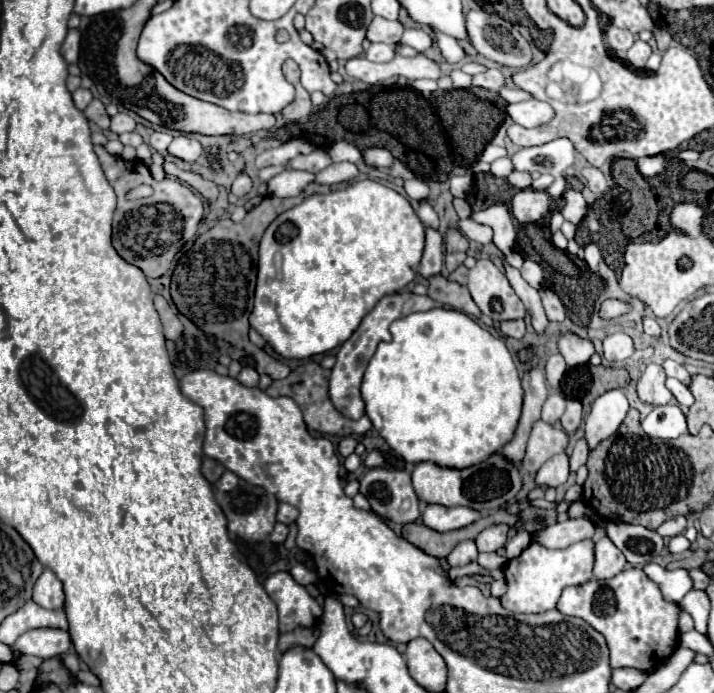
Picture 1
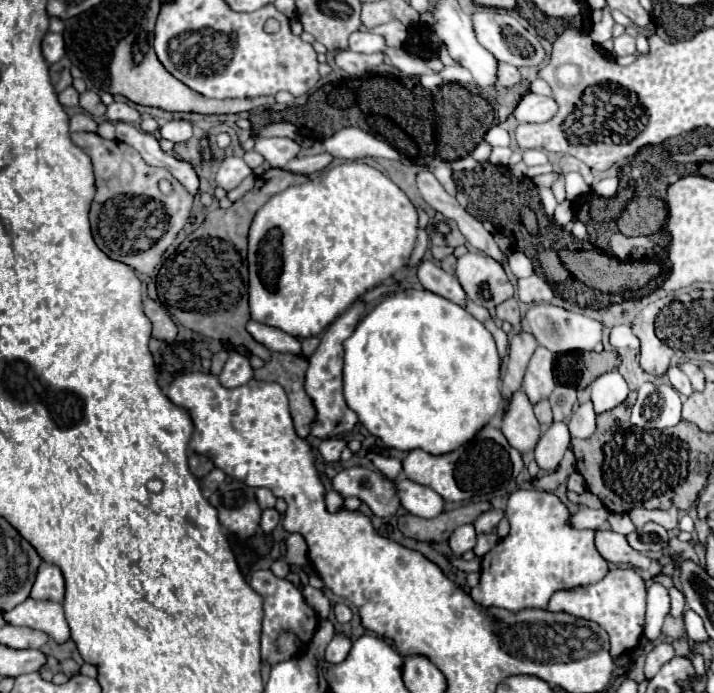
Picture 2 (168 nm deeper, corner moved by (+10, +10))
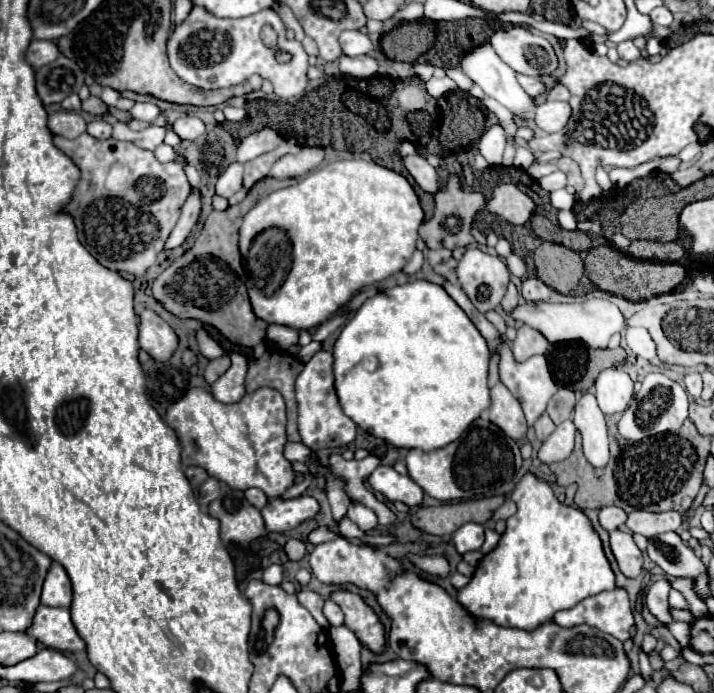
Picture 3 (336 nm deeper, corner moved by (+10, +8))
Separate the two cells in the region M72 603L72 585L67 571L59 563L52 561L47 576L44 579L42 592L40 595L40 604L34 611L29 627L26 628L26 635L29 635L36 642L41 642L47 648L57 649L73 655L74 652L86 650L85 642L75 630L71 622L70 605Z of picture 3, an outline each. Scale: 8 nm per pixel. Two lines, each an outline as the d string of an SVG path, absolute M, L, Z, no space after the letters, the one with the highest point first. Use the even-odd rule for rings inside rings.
M52 561L43 582L40 604L55 608L70 608L71 603L72 585L69 575L62 565Z
M39 604L26 628L26 635L47 648L57 649L71 656L74 652L86 650L85 642L71 622L70 608Z

